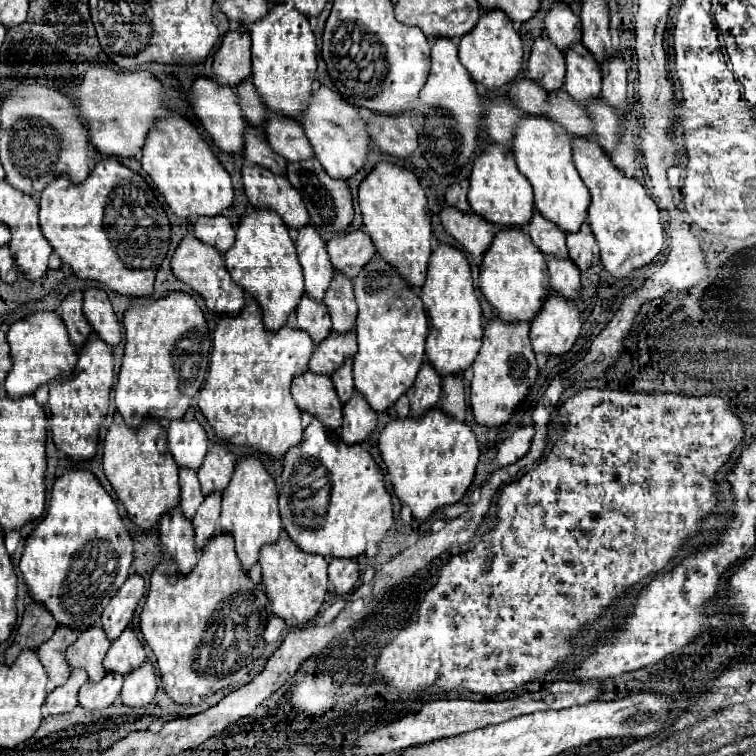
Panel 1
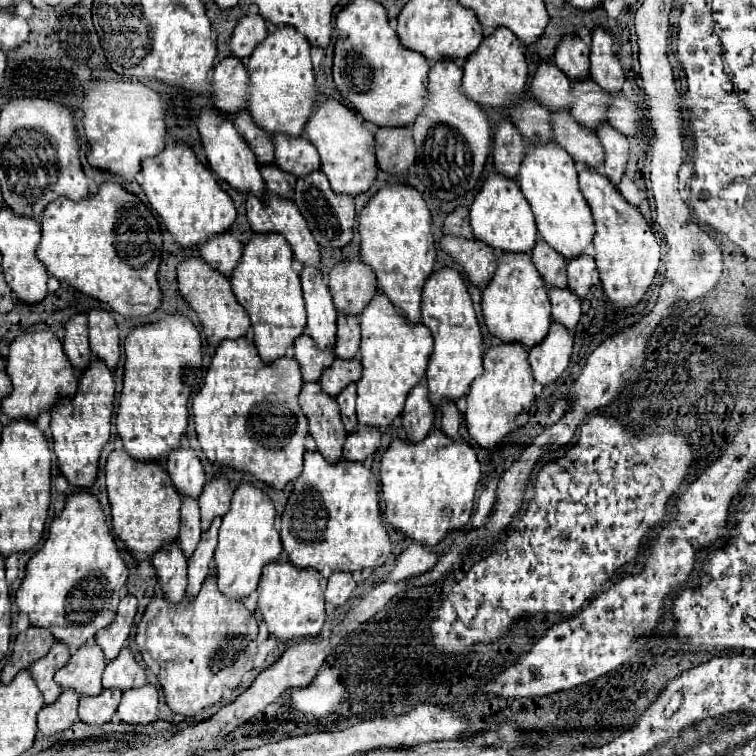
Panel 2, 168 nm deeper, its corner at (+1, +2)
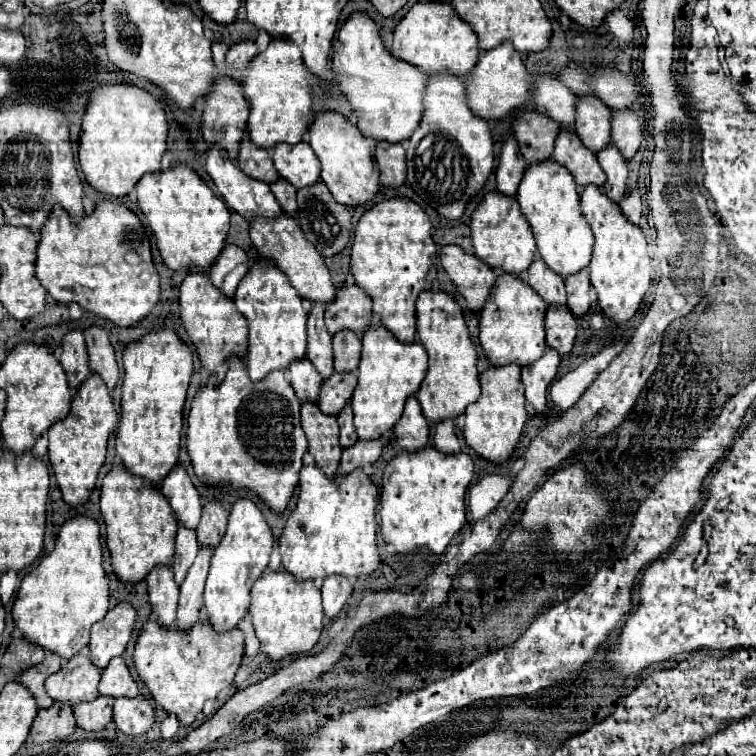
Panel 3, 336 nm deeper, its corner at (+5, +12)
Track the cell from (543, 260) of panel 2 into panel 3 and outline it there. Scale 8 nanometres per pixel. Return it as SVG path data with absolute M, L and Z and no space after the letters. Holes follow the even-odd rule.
M536 258L532 266L526 270L522 280L550 306L564 306L566 304L566 290L564 280L546 268L542 258Z

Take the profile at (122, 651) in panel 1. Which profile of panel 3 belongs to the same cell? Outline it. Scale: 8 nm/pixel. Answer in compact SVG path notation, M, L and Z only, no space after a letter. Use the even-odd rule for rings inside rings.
M118 656L114 658L108 668L102 672L102 678L100 678L100 686L98 686L98 694L100 696L112 696L112 698L118 698L118 696L138 696L138 686L126 666L126 662Z

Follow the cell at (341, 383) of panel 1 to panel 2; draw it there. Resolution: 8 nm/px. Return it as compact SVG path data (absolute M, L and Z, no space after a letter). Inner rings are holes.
M350 384L346 386L346 390L342 390L342 394L338 394L338 404L340 404L340 410L342 410L342 420L344 420L344 426L346 430L354 430L354 426L358 424L356 420L356 384Z

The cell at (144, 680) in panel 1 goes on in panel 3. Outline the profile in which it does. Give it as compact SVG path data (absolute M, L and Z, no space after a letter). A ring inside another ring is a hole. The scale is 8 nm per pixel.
M116 698L114 700L114 724L126 736L142 736L154 724L154 708L150 700L136 698Z

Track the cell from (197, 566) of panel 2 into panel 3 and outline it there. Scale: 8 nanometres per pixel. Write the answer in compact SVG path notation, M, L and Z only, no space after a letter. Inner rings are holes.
M200 548L196 562L192 564L190 572L186 574L186 580L180 586L180 602L178 602L178 616L176 624L180 624L180 630L190 630L200 620L202 610L202 592L210 568L210 548Z

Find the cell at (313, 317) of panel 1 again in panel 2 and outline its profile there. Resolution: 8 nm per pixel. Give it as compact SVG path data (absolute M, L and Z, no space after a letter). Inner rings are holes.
M308 334L298 336L294 342L294 356L302 366L302 378L304 382L318 382L320 372L334 362L334 346L330 350L318 350L318 344Z

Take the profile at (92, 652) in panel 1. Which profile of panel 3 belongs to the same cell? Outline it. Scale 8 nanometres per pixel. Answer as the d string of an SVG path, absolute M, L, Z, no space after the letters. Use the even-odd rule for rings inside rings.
M86 654L74 656L72 660L64 662L62 670L46 680L46 694L60 704L80 704L94 700L98 696L100 670L90 662Z

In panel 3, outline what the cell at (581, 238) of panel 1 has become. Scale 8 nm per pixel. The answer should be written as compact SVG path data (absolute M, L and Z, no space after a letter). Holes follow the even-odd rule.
M588 270L578 272L576 276L566 278L566 292L568 292L568 310L580 318L590 310L590 280Z

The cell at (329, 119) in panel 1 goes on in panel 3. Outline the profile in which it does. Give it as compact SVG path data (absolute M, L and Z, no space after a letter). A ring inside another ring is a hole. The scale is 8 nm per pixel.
M322 112L316 116L314 124L310 126L308 136L310 136L308 138L310 146L322 164L322 182L328 186L330 194L338 204L356 208L370 202L378 194L380 182L378 182L378 166L374 156L376 142L364 138L354 122L346 120L338 112Z

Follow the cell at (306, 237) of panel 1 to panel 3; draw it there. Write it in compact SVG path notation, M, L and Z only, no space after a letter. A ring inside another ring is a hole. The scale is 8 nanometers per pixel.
M320 304L312 306L308 316L308 350L306 358L314 364L316 372L326 380L332 376L332 336L324 326L324 312Z

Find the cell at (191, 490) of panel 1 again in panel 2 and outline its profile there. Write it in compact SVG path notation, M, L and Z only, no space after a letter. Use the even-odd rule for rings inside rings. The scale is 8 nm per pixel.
M184 498L182 500L182 522L180 522L180 534L178 542L186 554L186 558L192 556L198 540L200 540L202 528L200 528L200 508L196 498Z

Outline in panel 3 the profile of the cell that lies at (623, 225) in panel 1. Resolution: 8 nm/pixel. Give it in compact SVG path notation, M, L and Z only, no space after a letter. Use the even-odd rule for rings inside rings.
M596 186L584 188L582 196L580 196L580 204L582 204L580 210L594 234L594 254L592 254L592 262L588 266L590 284L596 290L602 312L616 324L626 322L640 308L640 302L652 282L648 242L646 242L642 230L638 226L630 224L624 218L624 214L620 212L618 204L614 204L610 198L606 198L606 194L600 188L596 188Z

